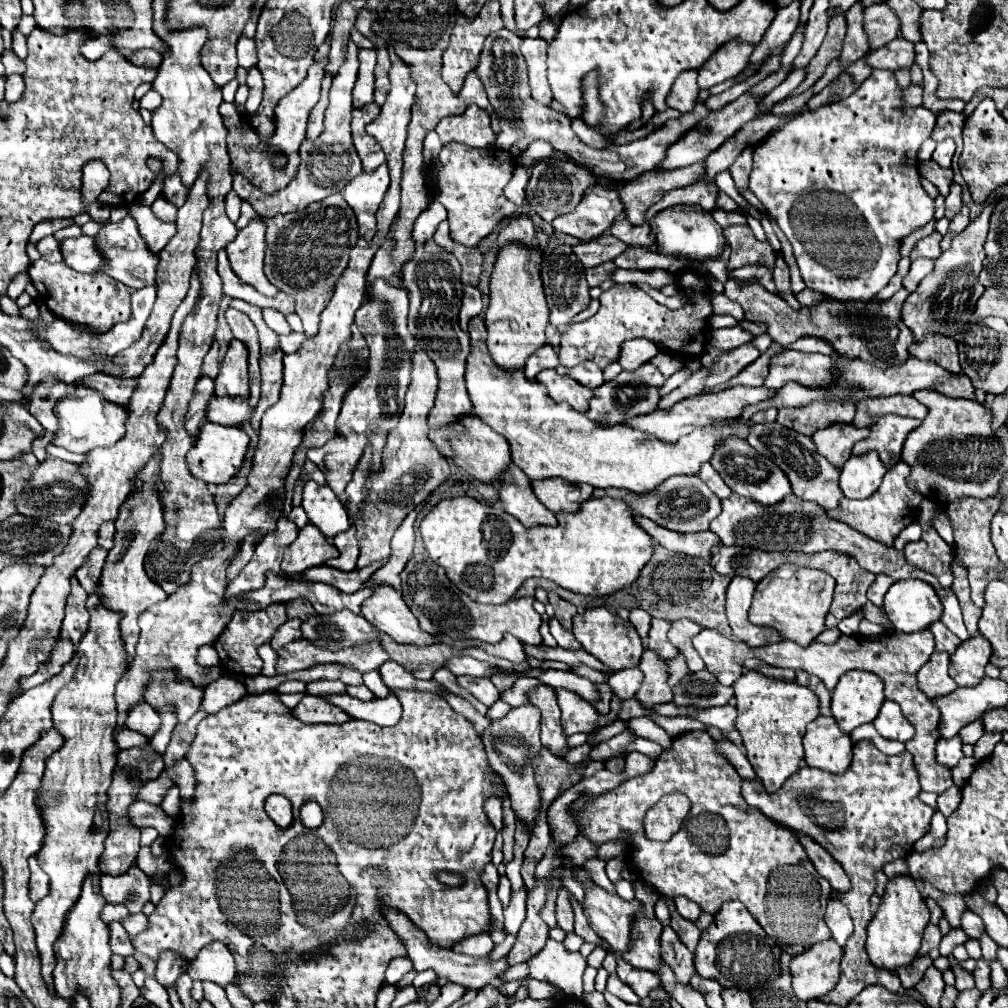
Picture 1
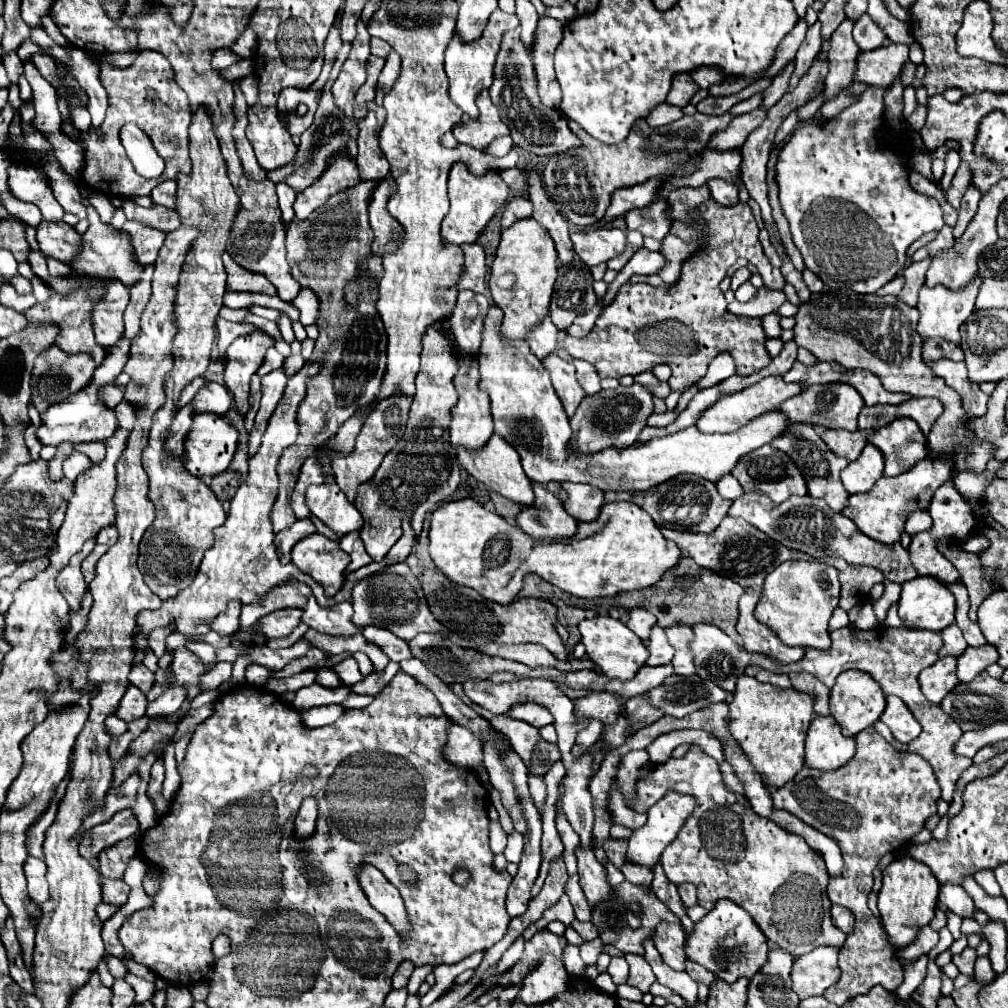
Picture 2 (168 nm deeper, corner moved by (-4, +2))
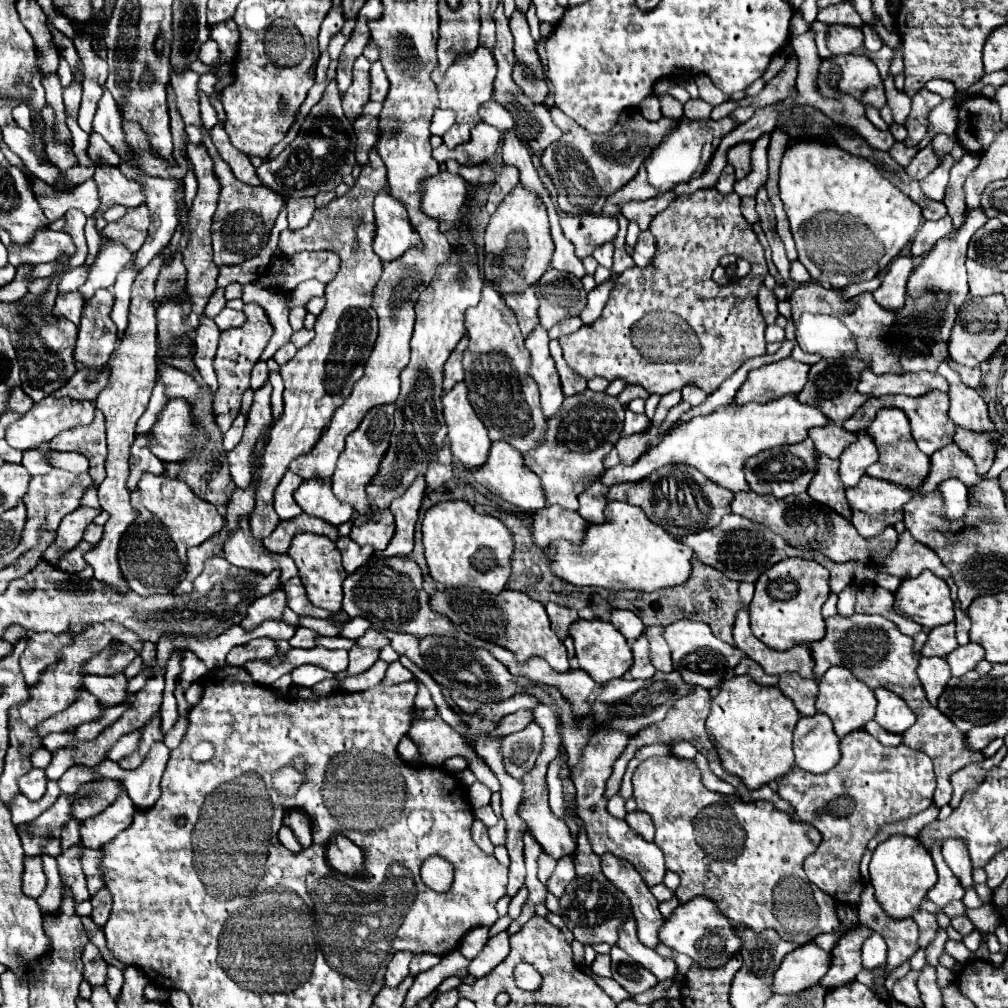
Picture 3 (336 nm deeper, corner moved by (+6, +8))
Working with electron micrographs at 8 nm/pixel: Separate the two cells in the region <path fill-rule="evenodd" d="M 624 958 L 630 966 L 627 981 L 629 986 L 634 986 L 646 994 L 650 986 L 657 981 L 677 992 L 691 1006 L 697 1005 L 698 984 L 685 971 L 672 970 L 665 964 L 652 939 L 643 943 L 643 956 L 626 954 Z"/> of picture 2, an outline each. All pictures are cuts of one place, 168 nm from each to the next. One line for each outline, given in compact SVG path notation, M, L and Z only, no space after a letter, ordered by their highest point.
M647 939L643 943L643 957L651 966L657 982L677 992L691 1006L697 1005L698 984L685 971L672 970L665 964L652 939Z
M626 954L624 958L626 958L628 966L630 966L627 984L638 988L640 992L646 994L650 990L650 986L657 981L651 966L640 955Z

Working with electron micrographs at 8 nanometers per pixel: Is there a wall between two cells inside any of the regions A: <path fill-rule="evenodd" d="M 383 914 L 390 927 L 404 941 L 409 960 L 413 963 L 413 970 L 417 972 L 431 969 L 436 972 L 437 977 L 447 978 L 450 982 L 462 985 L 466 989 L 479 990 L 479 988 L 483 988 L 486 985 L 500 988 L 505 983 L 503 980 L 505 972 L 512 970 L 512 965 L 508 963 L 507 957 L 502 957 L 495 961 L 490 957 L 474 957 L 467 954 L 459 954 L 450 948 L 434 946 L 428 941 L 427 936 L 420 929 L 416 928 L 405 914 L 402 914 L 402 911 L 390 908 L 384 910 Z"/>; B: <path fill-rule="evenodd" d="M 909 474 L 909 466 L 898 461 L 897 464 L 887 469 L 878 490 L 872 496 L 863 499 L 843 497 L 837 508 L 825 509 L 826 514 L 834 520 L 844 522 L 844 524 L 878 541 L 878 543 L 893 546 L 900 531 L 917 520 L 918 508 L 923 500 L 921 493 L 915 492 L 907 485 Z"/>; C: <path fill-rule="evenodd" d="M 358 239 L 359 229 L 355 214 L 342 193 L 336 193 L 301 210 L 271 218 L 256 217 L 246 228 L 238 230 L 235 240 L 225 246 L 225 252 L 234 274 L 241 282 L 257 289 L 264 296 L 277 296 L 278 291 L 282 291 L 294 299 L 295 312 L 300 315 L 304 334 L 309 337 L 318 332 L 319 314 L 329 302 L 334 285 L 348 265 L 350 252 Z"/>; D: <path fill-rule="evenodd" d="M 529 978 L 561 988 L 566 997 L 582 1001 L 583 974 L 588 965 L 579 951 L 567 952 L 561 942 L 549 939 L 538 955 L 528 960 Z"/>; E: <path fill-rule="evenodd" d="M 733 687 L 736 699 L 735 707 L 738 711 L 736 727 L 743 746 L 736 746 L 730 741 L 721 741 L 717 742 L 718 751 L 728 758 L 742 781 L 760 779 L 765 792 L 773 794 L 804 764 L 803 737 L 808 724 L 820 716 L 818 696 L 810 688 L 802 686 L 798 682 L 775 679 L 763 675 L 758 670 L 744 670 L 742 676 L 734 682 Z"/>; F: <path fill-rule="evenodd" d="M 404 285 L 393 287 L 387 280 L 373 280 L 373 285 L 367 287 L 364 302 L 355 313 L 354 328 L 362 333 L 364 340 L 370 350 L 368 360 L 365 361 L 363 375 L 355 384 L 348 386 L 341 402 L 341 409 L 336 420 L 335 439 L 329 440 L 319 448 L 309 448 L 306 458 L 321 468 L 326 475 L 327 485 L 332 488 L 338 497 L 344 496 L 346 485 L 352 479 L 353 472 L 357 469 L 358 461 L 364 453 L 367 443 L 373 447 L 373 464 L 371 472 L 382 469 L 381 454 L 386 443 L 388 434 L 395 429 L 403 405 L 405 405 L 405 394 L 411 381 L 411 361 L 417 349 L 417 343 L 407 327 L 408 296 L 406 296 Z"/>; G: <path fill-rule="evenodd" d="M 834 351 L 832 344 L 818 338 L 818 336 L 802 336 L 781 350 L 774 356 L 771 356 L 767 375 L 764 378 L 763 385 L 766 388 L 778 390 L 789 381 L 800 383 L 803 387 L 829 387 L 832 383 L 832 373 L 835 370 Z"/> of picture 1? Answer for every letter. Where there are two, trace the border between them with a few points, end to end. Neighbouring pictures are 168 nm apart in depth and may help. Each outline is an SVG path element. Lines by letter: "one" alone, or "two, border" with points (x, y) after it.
A: one
B: one
C: two, border (260, 218), (265, 226), (265, 250), (262, 270), (265, 277), (278, 290)
D: one
E: two, border (743, 746), (745, 755), (757, 778)
F: one
G: two, border (787, 349), (818, 352), (832, 356)

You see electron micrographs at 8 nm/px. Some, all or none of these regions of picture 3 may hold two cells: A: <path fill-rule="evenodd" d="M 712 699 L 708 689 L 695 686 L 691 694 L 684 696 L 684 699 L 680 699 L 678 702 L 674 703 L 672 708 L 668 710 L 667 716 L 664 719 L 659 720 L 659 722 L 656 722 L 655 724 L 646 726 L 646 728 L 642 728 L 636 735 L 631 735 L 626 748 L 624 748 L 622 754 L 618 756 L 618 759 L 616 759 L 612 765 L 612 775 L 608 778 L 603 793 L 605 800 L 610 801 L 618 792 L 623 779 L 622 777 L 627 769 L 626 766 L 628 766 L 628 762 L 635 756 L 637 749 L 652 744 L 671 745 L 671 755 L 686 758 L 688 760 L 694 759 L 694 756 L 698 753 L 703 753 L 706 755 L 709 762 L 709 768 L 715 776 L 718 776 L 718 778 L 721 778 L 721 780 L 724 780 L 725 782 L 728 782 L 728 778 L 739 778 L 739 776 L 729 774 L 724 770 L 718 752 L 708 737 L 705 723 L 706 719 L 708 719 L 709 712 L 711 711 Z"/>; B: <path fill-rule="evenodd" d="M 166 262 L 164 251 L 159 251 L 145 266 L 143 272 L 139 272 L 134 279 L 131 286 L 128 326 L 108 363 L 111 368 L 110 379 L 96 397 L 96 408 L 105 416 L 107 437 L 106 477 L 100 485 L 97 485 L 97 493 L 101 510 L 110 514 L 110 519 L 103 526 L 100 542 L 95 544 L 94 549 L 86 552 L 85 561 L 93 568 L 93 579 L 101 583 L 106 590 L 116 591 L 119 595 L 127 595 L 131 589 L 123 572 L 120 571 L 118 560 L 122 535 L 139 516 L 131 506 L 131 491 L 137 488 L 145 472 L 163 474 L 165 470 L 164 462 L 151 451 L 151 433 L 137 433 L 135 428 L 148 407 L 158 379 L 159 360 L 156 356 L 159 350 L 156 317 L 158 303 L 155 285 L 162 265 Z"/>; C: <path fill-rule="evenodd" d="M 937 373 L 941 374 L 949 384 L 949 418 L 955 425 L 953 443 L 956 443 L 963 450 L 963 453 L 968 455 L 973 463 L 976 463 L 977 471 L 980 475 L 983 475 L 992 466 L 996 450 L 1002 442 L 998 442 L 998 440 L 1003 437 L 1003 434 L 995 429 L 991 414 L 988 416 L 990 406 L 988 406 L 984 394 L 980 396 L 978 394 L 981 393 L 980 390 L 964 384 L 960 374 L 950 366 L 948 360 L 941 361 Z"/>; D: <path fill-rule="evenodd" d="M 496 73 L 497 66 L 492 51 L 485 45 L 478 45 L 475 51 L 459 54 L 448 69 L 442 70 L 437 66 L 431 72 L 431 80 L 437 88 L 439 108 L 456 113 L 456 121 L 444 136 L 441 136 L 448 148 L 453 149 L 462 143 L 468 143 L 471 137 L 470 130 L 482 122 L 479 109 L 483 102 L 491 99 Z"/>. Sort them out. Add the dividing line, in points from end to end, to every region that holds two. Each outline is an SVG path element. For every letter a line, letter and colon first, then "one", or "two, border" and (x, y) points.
A: two, border (671, 745), (676, 741), (685, 739), (698, 752)
B: two, border (137, 433), (132, 440), (128, 459), (129, 475), (126, 484), (131, 490)
C: two, border (955, 425), (977, 431), (994, 429)
D: one

